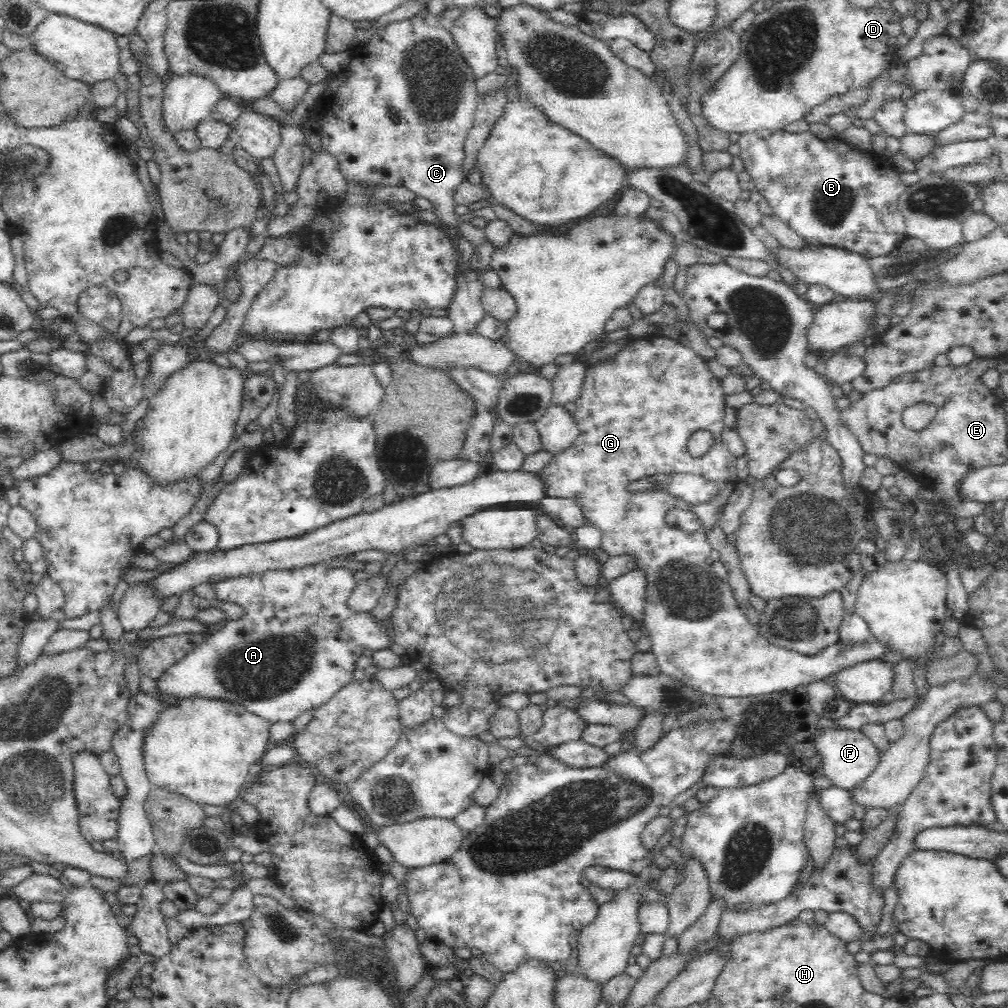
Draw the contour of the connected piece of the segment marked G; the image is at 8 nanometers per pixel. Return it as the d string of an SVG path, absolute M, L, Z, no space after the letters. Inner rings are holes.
M649 334L648 338L633 338L624 346L618 358L610 362L602 362L596 368L587 366L586 380L575 400L577 409L573 416L580 434L572 446L556 453L554 460L538 472L548 481L548 496L573 500L581 508L586 525L602 531L600 547L606 557L630 554L638 560L638 570L647 573L646 634L661 674L678 678L708 696L741 698L786 693L815 681L832 680L846 668L870 660L881 660L884 654L892 654L894 649L890 645L872 635L859 643L839 642L830 645L810 656L770 644L747 620L726 580L718 578L712 570L709 556L713 549L708 545L706 531L718 525L720 511L734 491L738 479L736 458L721 437L727 408L726 394L721 387L721 379L712 375L709 366L709 362L679 341L655 334ZM696 430L709 430L715 440L714 446L704 456L692 456L687 449L688 437ZM673 472L697 474L715 482L718 487L716 498L691 505L666 494L630 494L626 490L631 480ZM670 508L692 511L698 519L698 528L686 534L668 526L664 515Z

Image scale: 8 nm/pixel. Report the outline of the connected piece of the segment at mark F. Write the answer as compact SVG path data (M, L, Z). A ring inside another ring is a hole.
M824 729L820 736L816 736L816 747L822 755L824 775L830 779L833 786L844 790L858 788L878 766L880 749L861 731L861 729L836 730Z

